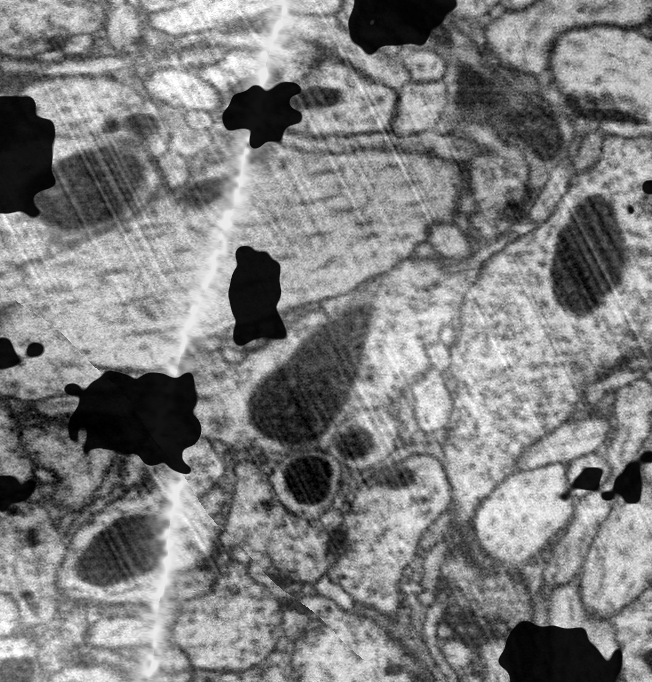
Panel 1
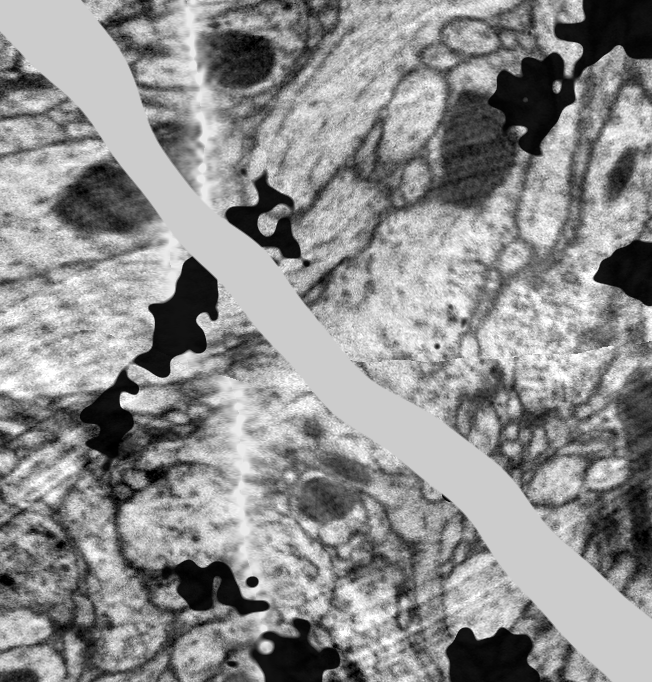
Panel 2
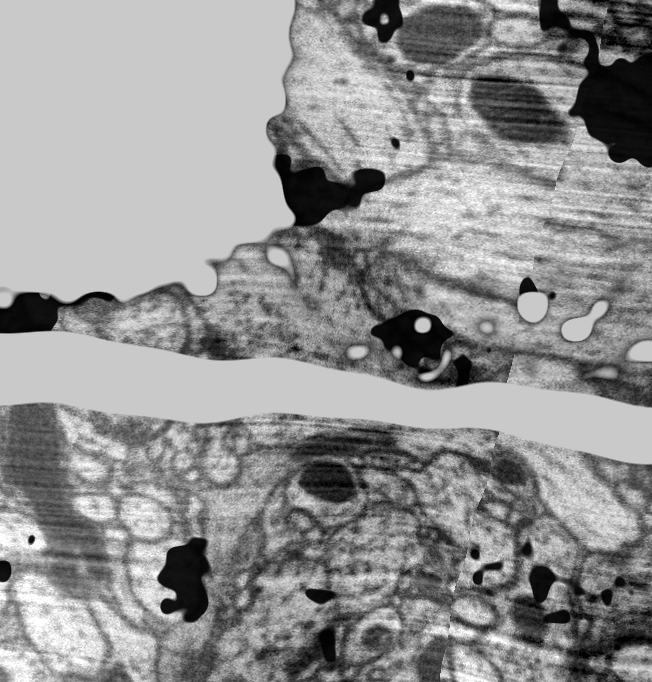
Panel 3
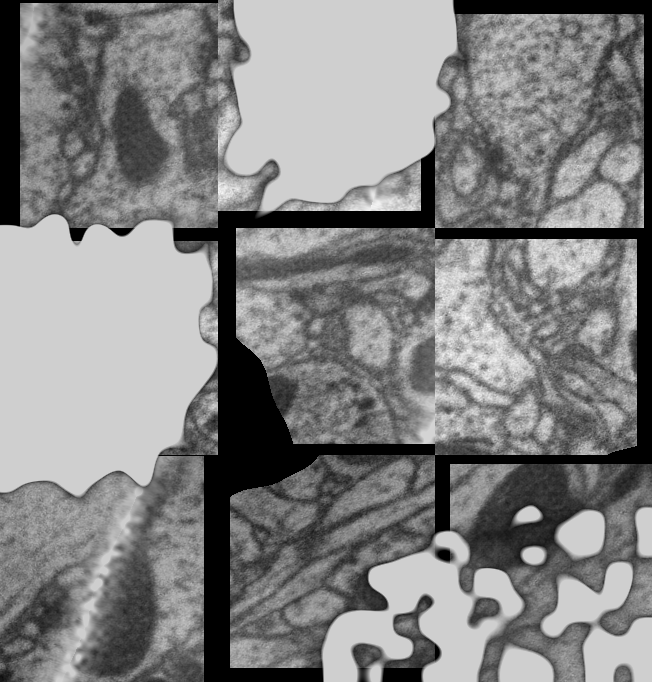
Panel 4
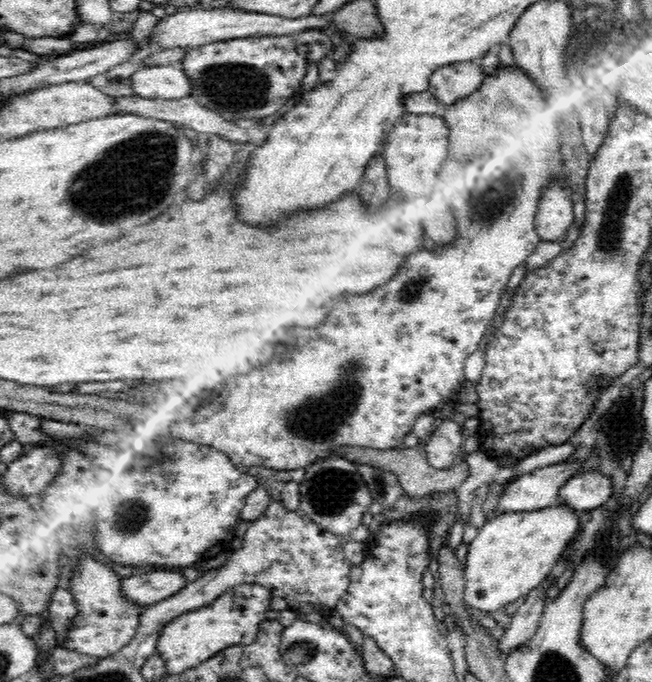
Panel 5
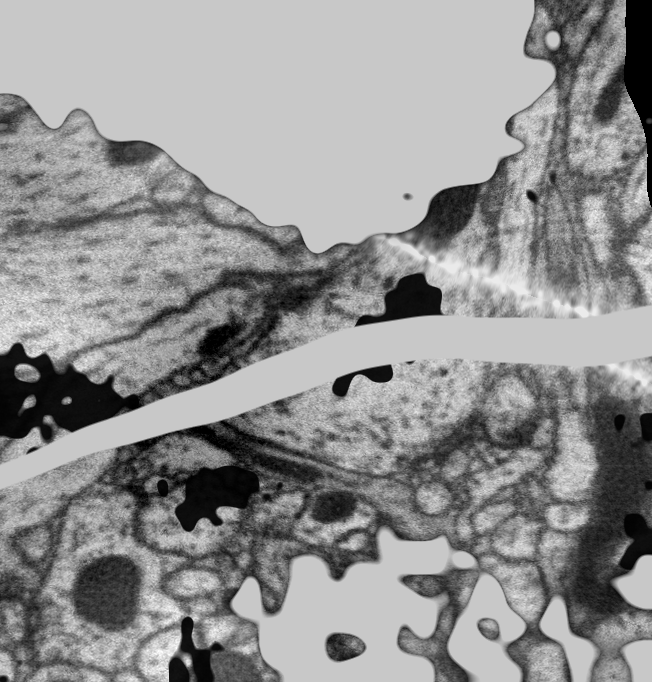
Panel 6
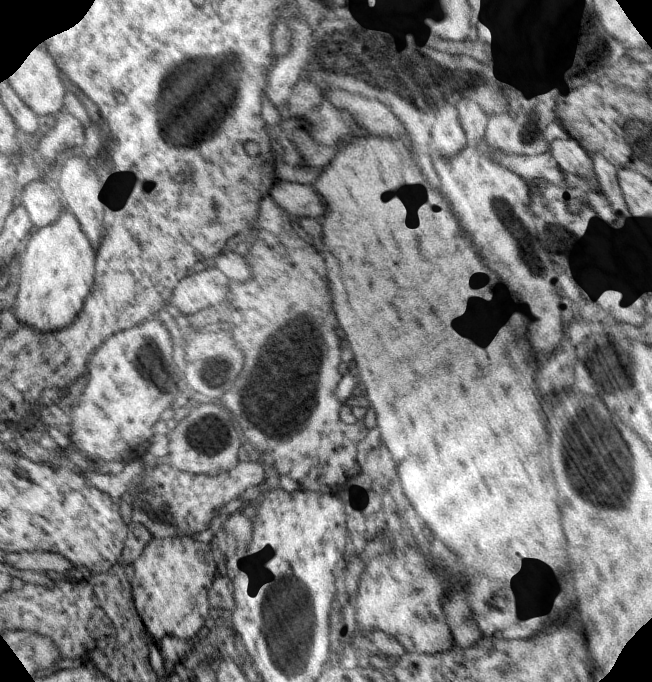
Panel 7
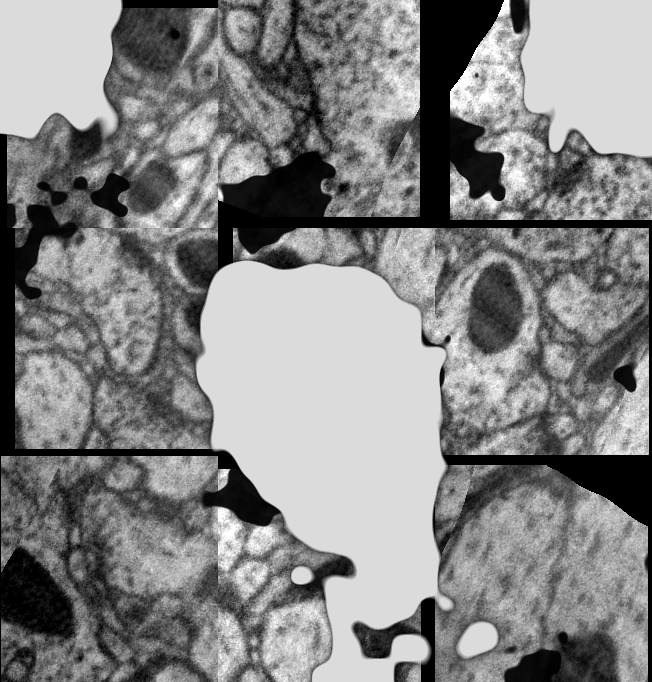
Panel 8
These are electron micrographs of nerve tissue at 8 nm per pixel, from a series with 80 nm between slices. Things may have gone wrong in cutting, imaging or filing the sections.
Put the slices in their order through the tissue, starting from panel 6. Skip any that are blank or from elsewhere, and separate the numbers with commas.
6, 3, 2, 5, 4, 8, 1, 7

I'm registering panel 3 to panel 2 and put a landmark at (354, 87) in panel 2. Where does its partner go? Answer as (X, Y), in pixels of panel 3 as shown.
(297, 76)

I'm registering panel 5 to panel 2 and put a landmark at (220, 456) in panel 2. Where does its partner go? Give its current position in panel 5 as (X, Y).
(229, 442)

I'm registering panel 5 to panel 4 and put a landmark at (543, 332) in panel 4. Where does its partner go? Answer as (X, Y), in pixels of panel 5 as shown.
(463, 625)

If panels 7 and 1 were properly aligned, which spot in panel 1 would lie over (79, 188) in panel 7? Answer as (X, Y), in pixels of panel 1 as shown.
(584, 433)

